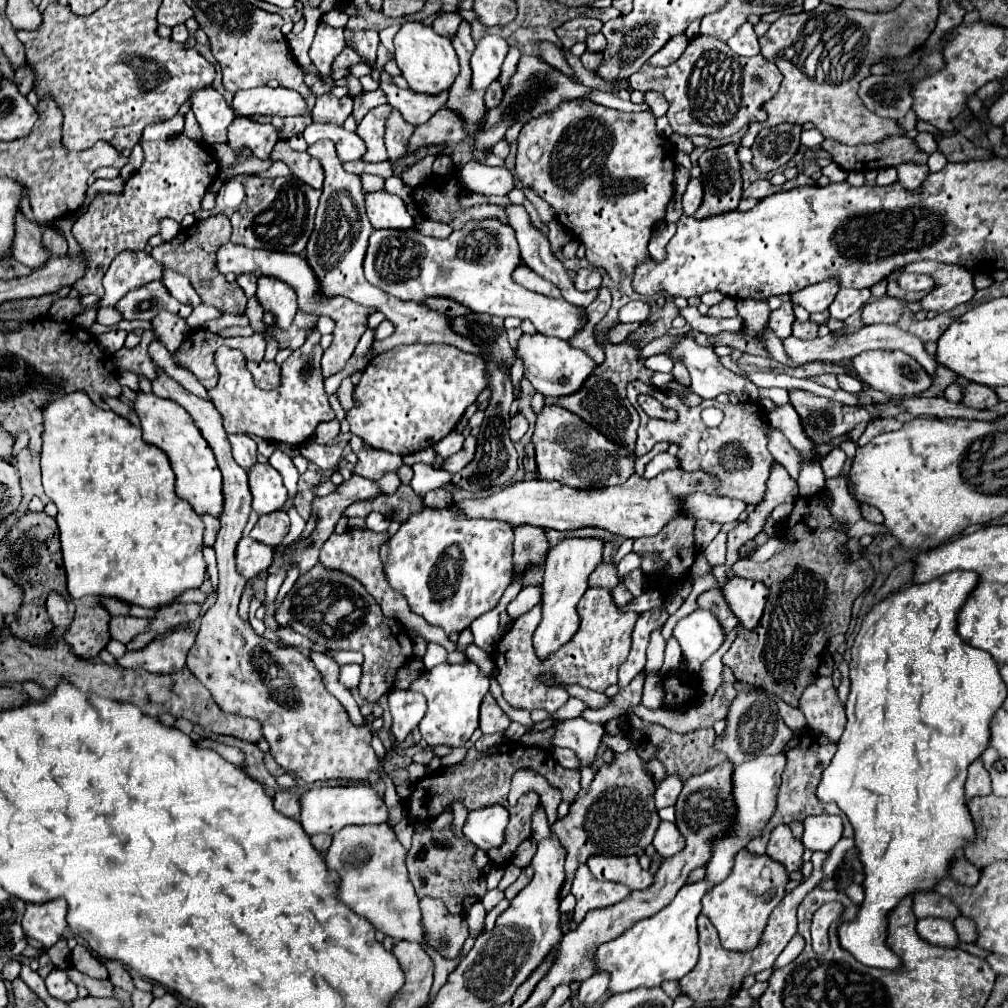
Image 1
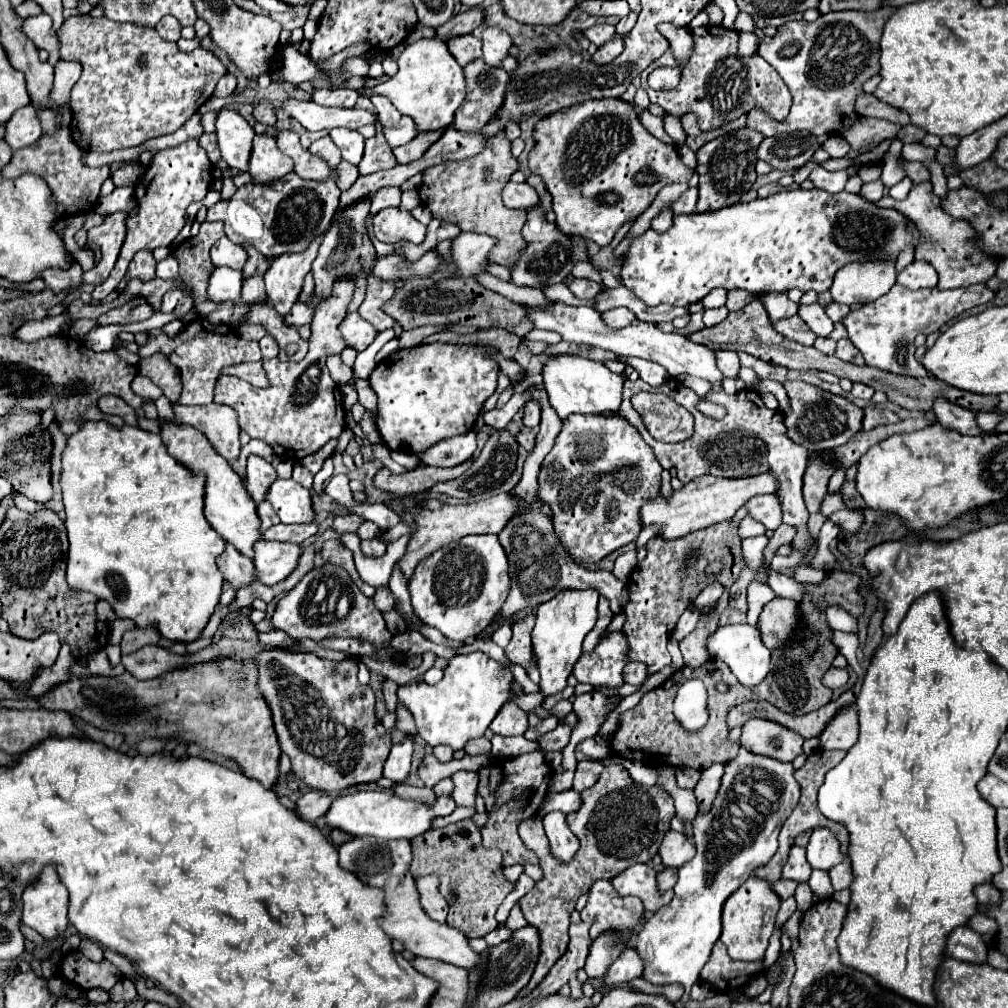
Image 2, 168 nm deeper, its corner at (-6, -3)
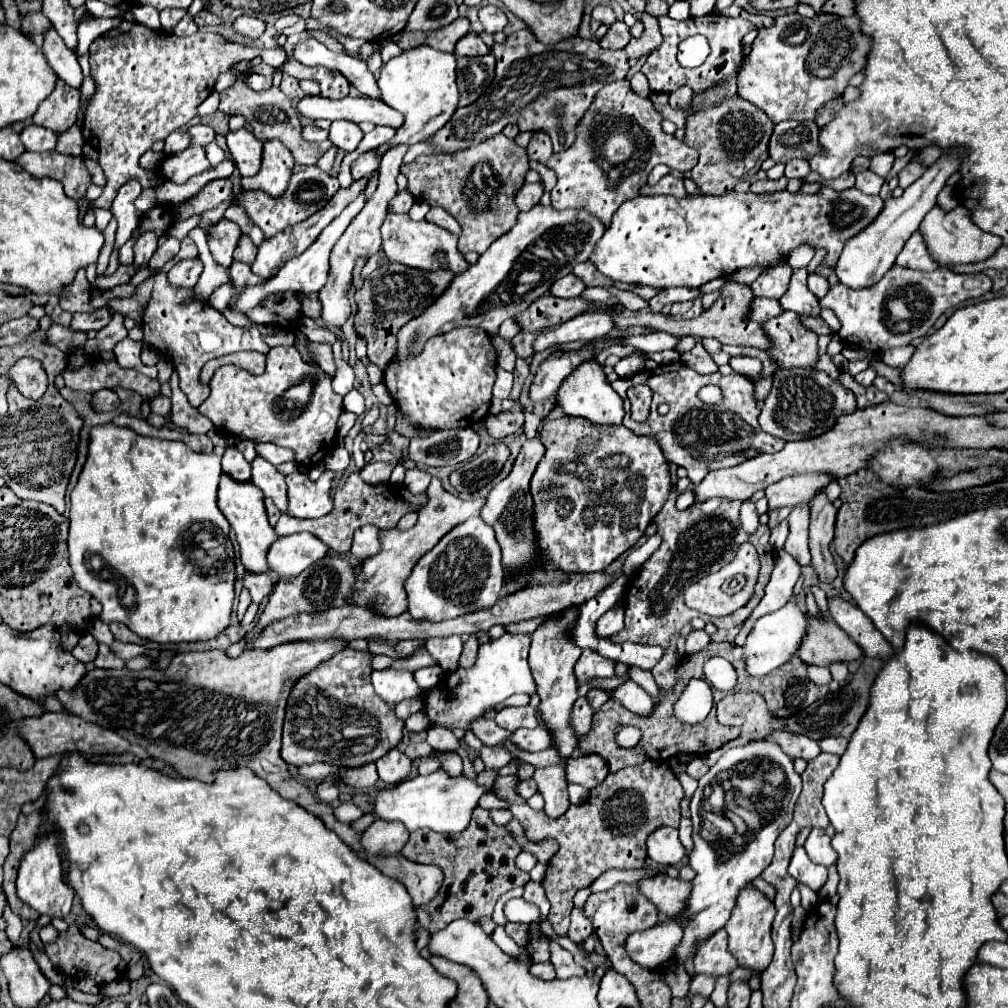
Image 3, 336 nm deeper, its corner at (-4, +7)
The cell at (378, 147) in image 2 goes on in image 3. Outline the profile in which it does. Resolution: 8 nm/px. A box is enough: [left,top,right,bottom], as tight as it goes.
[351,151,379,181]

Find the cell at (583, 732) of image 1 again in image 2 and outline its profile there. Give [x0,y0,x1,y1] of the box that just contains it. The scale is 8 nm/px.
[539,723,571,753]

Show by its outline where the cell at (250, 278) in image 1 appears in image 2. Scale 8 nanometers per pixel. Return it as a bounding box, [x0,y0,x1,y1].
[243,245,269,279]

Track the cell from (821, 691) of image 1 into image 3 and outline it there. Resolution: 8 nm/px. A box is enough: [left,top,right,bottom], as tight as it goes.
[819,737,847,755]

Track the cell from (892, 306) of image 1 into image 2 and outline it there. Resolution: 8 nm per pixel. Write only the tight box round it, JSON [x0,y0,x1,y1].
[843,283,995,377]

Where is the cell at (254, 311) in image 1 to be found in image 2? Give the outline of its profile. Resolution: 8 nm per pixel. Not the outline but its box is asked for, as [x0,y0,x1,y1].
[243,277,267,303]

